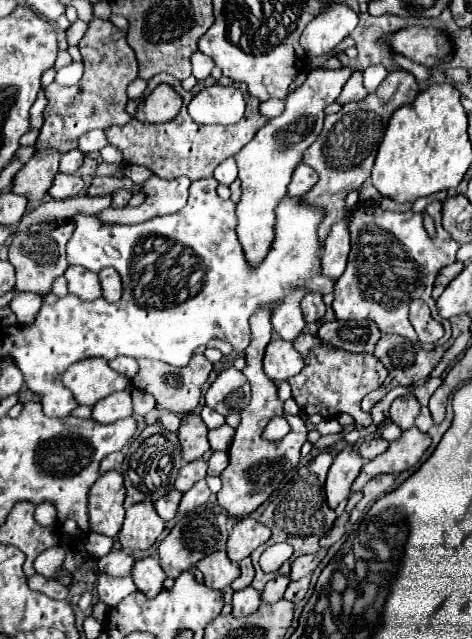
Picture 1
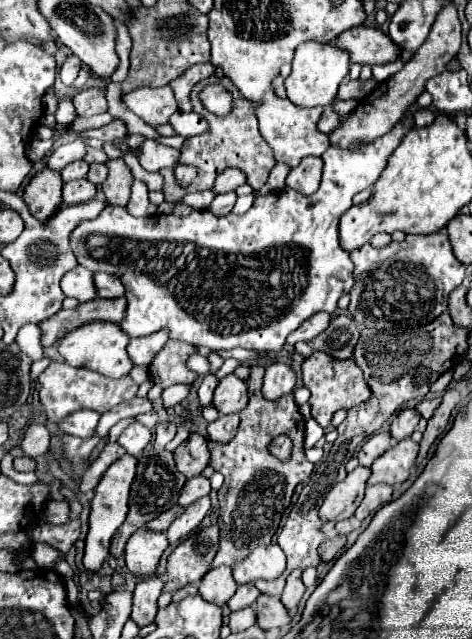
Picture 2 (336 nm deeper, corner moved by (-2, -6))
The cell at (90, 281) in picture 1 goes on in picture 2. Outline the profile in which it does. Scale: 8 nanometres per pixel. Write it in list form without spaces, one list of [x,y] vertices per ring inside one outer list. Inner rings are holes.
[[[76,266],[74,270],[66,272],[66,276],[62,278],[62,290],[66,296],[76,298],[78,302],[88,302],[96,298],[92,272],[84,266]]]

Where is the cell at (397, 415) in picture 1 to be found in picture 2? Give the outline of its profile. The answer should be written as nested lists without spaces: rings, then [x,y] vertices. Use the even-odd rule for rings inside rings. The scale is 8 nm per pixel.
[[[404,408],[404,410],[400,410],[400,412],[392,418],[392,422],[390,422],[390,434],[392,434],[392,438],[398,440],[398,442],[404,440],[404,438],[408,438],[408,436],[416,430],[418,420],[420,420],[420,414],[418,414],[414,408]]]

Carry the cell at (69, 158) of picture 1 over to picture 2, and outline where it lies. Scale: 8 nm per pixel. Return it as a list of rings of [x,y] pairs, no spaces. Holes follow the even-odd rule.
[[[84,160],[72,162],[72,164],[68,164],[64,170],[60,170],[60,174],[62,174],[62,180],[64,180],[64,182],[78,180],[78,178],[86,178],[86,172],[88,172],[88,164],[86,164]]]

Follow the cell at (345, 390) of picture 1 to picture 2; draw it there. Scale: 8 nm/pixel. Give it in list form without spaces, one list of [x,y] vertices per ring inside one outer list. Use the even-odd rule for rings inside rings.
[[[312,352],[312,356],[308,356],[302,364],[302,380],[304,380],[304,386],[312,392],[308,404],[310,404],[310,412],[312,412],[312,418],[322,426],[322,428],[328,428],[330,426],[330,420],[332,420],[332,414],[336,410],[348,410],[348,408],[354,408],[362,402],[366,402],[372,392],[370,392],[370,386],[366,384],[364,376],[362,376],[362,370],[358,368],[358,364],[354,362],[354,358],[346,358],[346,360],[338,360],[326,352]]]

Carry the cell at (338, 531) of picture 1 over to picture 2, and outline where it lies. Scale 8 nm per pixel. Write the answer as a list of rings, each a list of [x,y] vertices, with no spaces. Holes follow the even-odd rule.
[[[334,536],[332,540],[324,542],[324,544],[318,548],[320,558],[322,558],[324,562],[330,562],[330,560],[334,560],[334,558],[344,550],[344,546],[346,546],[346,536]]]

